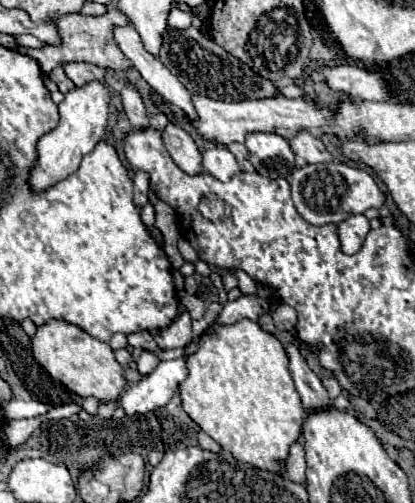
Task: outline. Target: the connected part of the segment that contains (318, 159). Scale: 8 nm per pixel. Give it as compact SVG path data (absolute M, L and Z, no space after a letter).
M306 132L292 138L290 146L295 154L295 168L306 164L328 163L332 160L332 154L326 150L324 142Z

